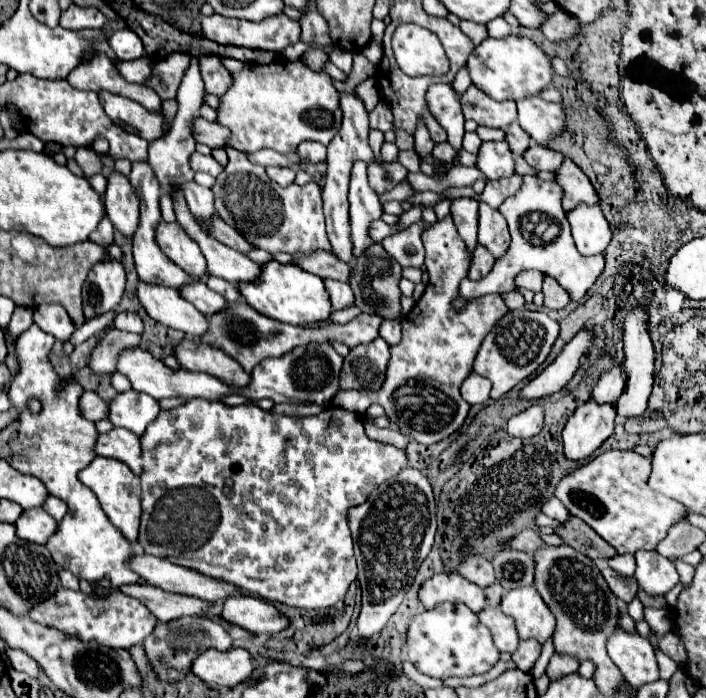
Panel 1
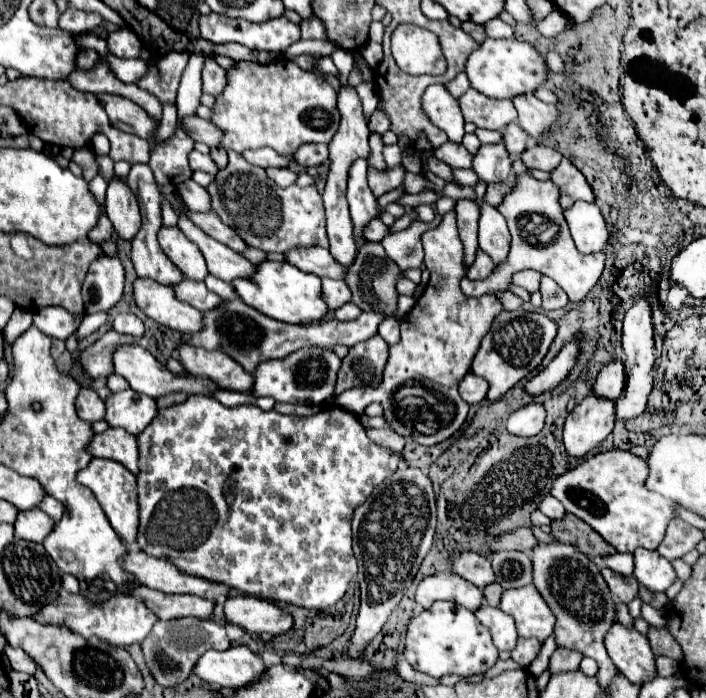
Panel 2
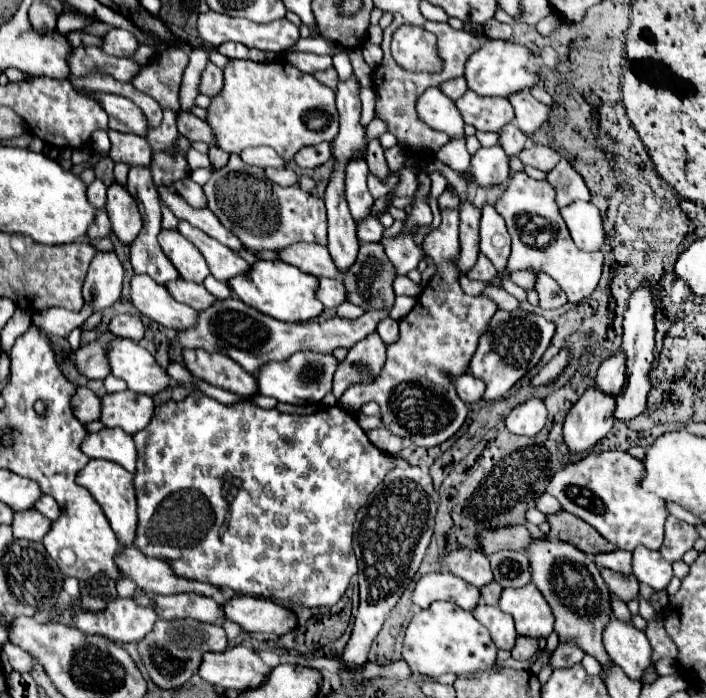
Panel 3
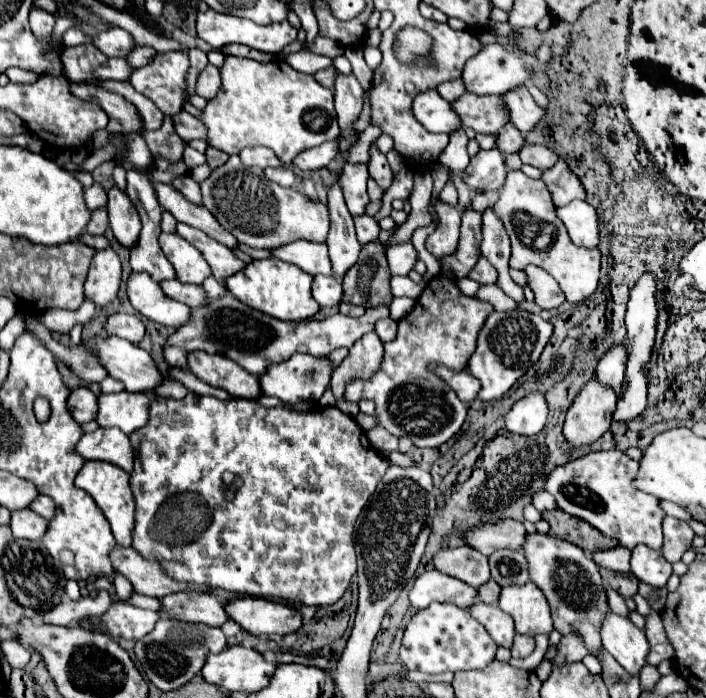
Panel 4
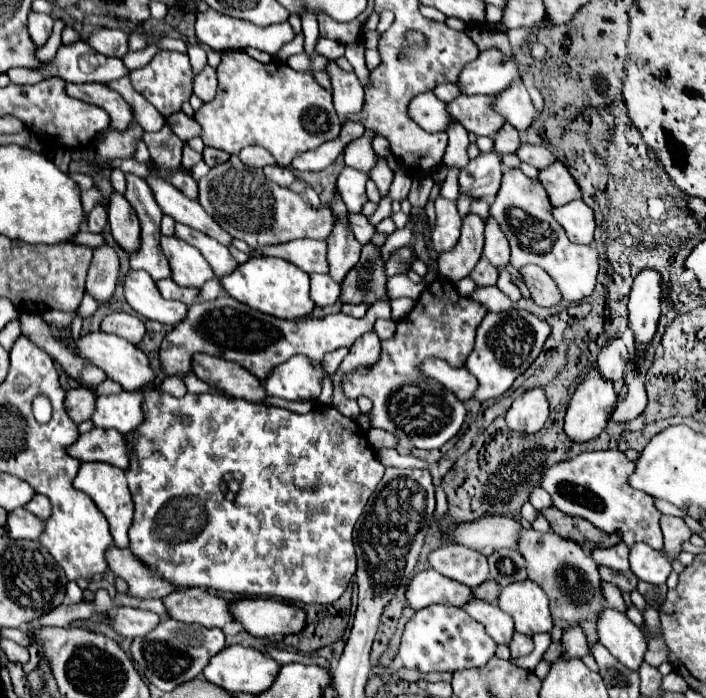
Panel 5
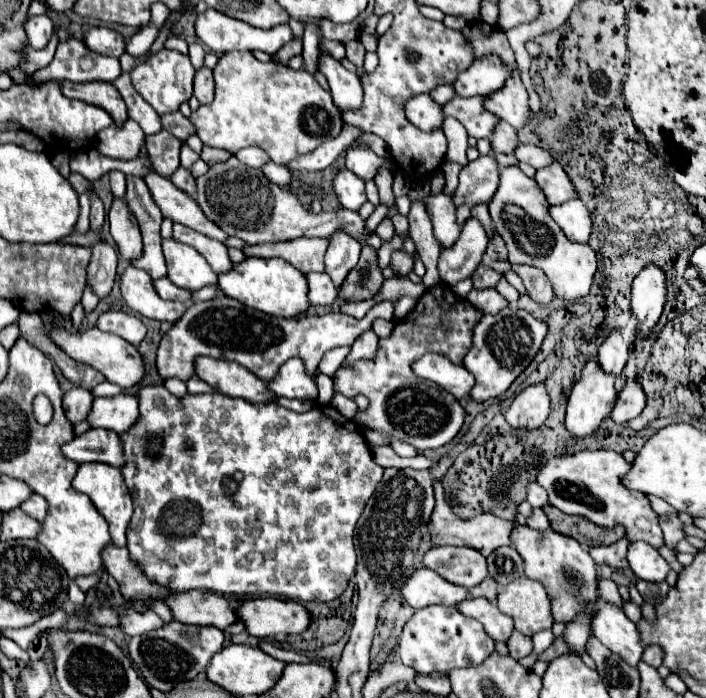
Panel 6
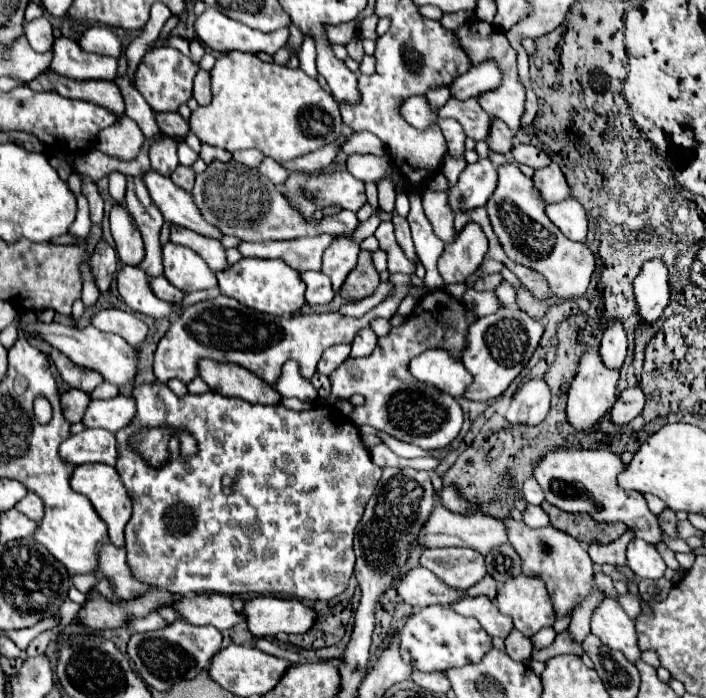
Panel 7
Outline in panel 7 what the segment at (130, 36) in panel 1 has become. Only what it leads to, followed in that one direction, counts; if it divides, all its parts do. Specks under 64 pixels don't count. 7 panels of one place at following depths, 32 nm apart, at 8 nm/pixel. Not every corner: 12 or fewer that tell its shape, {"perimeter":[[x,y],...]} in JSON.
{"perimeter":[[92,26],[76,40],[84,52],[118,56],[120,38]]}

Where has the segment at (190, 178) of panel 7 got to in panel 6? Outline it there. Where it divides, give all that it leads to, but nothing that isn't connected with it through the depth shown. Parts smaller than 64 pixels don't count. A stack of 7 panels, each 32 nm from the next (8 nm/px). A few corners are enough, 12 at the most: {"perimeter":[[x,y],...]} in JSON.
{"perimeter":[[178,168],[170,180],[188,192],[196,192],[194,176],[188,168]]}

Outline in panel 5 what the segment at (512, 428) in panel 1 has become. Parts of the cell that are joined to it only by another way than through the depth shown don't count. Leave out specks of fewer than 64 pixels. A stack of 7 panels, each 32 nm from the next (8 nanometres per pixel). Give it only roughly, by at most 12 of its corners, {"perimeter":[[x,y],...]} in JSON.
{"perimeter":[[544,388],[526,390],[506,412],[508,428],[538,432],[548,420]]}

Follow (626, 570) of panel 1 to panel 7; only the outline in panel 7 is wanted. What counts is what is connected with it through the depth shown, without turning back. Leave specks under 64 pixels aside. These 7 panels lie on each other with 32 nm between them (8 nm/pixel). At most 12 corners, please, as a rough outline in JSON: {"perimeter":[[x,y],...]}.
{"perimeter":[[632,532],[616,542],[590,544],[588,554],[596,564],[624,566],[624,548]]}

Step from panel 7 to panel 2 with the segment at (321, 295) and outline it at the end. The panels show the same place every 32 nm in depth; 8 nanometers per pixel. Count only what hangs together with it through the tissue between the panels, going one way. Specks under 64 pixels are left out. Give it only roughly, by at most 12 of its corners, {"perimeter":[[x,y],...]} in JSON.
{"perimeter":[[322,278],[322,298],[330,310],[350,302],[344,280]]}

